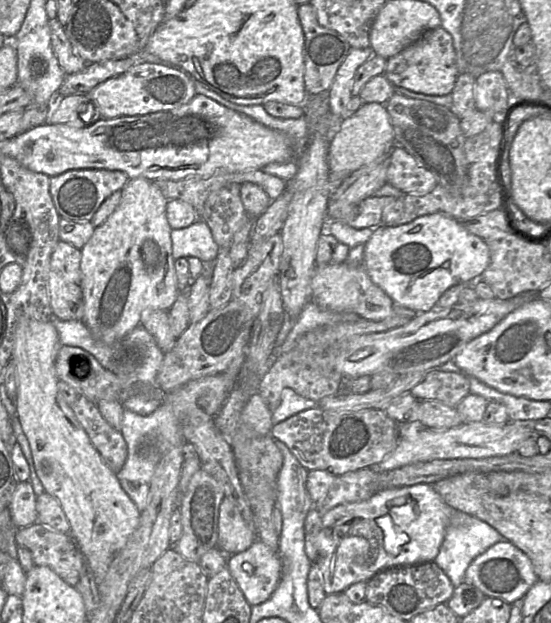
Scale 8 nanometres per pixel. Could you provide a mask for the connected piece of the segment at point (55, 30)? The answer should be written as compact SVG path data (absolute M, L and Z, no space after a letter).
M57 18L49 20L51 33L51 45L60 67L67 75L82 71L87 63L73 49L69 41L65 27Z

